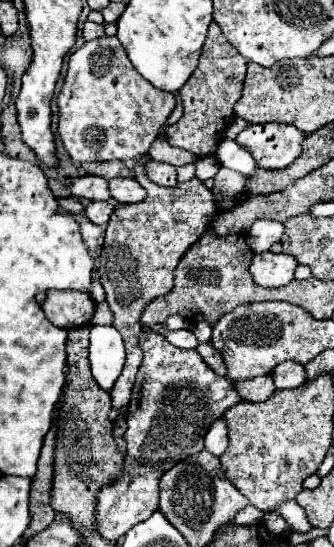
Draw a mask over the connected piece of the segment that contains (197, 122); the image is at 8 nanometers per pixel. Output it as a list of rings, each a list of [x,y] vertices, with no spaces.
[[[212,22],[208,28],[206,42],[202,46],[200,64],[194,70],[194,74],[186,80],[186,84],[180,88],[184,116],[164,130],[164,138],[172,146],[188,150],[198,158],[214,154],[216,146],[224,138],[226,122],[230,122],[232,118],[234,102],[242,94],[244,74],[246,74],[246,60],[230,46],[230,42],[226,42],[226,38],[220,32],[220,26]]]

